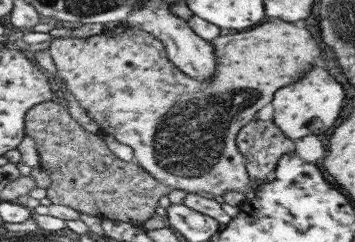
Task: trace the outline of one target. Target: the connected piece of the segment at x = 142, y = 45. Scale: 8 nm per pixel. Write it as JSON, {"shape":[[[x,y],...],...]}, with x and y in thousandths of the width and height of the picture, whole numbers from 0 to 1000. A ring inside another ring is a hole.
{"shape":[[[786,83],[730,99],[730,107],[718,107],[707,124],[690,124],[690,132],[645,132],[628,149],[617,145],[589,182],[600,190],[600,215],[606,215],[606,273],[603,310],[583,339],[566,339],[518,310],[515,298],[487,273],[482,252],[470,244],[470,215],[465,215],[459,182],[448,178],[448,165],[408,128],[355,103],[327,112],[318,124],[301,120],[287,140],[251,149],[248,157],[166,153],[166,161],[149,161],[138,182],[135,215],[138,236],[146,244],[146,264],[155,269],[155,285],[161,289],[161,314],[177,331],[177,347],[200,380],[211,413],[217,413],[223,438],[242,463],[245,483],[279,525],[282,558],[307,558],[330,579],[330,587],[358,595],[363,612],[372,612],[375,669],[414,719],[423,719],[437,744],[470,773],[476,760],[482,769],[504,769],[504,777],[490,781],[515,785],[524,798],[589,793],[600,810],[628,810],[642,785],[665,785],[670,798],[693,806],[693,818],[701,822],[707,818],[710,785],[696,764],[701,760],[701,740],[690,702],[685,649],[662,603],[659,579],[665,554],[679,525],[699,512],[715,488],[718,467],[735,438],[746,438],[752,421],[763,421],[769,380],[780,364],[808,355],[803,347],[808,331],[825,331],[831,339],[887,256],[882,240],[899,240],[904,231],[904,215],[893,198],[887,165],[870,149],[870,132],[859,116],[837,116],[825,99],[786,91]]]}

